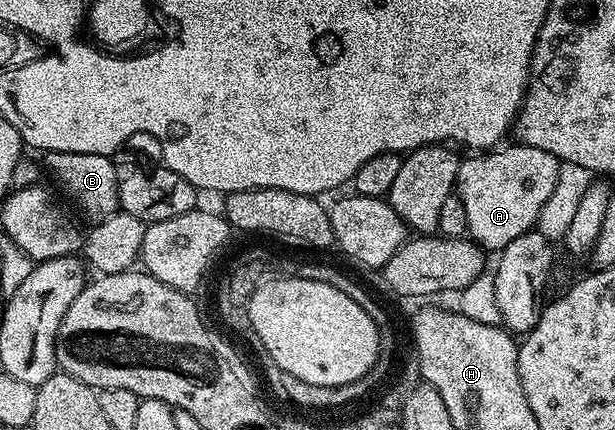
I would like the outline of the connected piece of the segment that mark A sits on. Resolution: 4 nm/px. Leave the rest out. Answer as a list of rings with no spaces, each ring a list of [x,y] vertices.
[[[513,143],[507,149],[478,151],[458,162],[456,195],[468,215],[468,237],[483,250],[500,251],[538,224],[542,208],[558,181],[560,162],[540,147]]]

